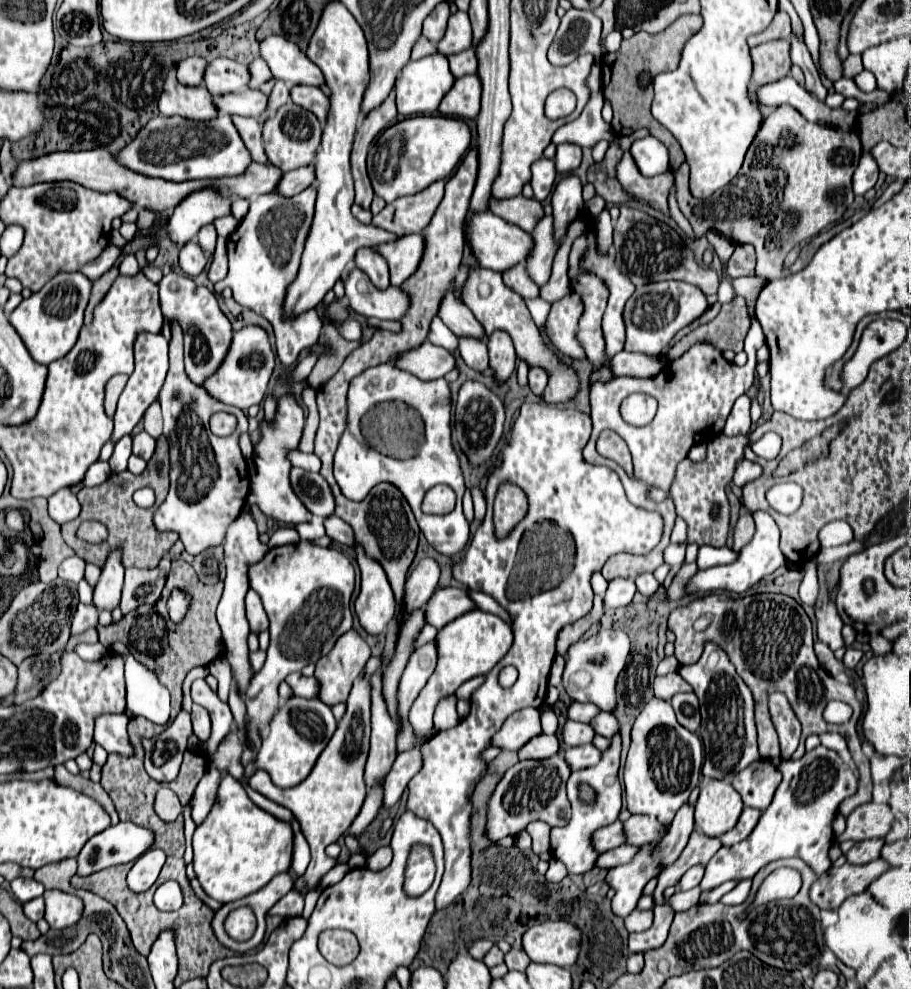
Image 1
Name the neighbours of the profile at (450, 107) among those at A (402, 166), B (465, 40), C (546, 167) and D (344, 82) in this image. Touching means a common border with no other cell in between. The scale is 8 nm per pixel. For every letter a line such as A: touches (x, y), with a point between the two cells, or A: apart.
A: touches (450, 116)
B: apart
C: apart
D: apart

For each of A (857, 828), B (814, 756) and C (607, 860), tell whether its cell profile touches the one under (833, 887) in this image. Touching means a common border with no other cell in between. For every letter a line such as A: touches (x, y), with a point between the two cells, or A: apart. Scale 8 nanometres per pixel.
A: apart
B: touches (825, 871)
C: apart

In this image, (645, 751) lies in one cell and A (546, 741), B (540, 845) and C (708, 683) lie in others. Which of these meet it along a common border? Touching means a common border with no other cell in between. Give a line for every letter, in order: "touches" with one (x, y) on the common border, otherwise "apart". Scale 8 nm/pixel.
A: apart
B: apart
C: touches (702, 751)

